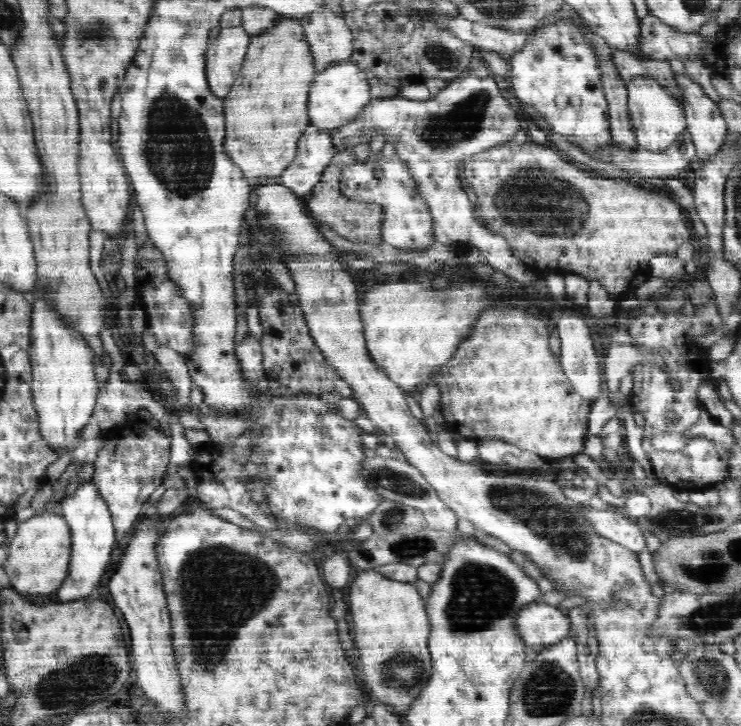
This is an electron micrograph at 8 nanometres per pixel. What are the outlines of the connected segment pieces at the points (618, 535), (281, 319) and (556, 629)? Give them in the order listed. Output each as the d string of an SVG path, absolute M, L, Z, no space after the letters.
M590 507L585 516L590 518L590 525L598 535L616 541L638 554L646 550L646 541L640 526L636 520L624 517L622 512L602 511Z
M284 289L274 290L259 302L260 323L264 336L262 346L262 368L264 378L272 394L292 396L296 392L338 392L343 398L352 396L350 385L337 375L336 369L322 356L321 349L310 335L303 310L300 308L296 293L286 294Z
M534 602L524 606L516 616L516 629L526 643L526 650L542 649L569 636L569 616L561 608Z

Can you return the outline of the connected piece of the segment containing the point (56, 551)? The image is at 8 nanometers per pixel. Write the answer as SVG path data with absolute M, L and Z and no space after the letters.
M56 508L52 512L34 515L26 522L20 522L12 544L10 554L4 564L6 574L10 576L11 587L20 594L50 595L58 591L71 562L71 531L63 515Z

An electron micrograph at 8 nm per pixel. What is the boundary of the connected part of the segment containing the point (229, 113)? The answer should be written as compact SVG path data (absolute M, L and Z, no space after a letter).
M281 17L274 26L258 35L251 35L242 69L230 93L223 98L226 133L223 146L232 163L236 164L250 184L252 201L256 199L258 187L273 182L280 184L282 171L293 162L298 141L311 125L307 112L308 95L317 71L302 28L297 19Z

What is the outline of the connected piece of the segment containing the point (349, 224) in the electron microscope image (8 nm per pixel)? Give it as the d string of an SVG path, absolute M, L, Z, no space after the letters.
M358 144L352 148L346 148L342 152L338 152L332 162L326 166L326 170L322 172L319 184L314 186L311 197L306 199L306 206L312 220L321 221L328 224L334 232L338 232L340 236L350 240L350 242L368 242L368 244L384 244L381 237L381 226L384 220L385 212L383 208L376 203L368 204L364 201L350 200L342 195L340 182L342 181L342 168L352 164L354 161L364 162L371 154L369 144Z

